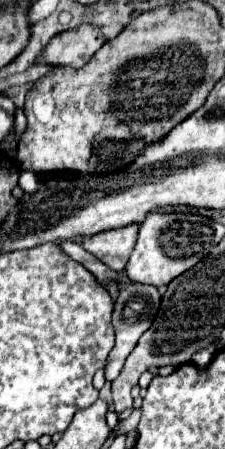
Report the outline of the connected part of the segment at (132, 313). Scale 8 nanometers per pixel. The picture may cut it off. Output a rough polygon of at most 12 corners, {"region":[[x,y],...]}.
{"region":[[125,284],[113,310],[115,346],[105,378],[115,380],[153,324],[155,286]]}

